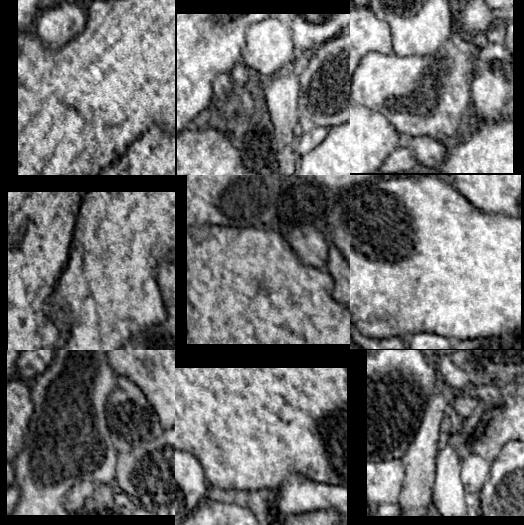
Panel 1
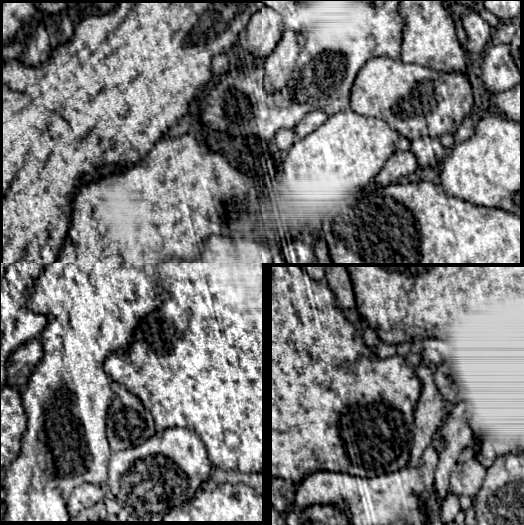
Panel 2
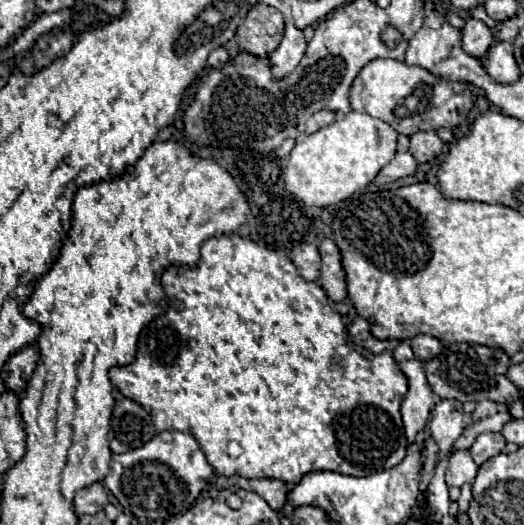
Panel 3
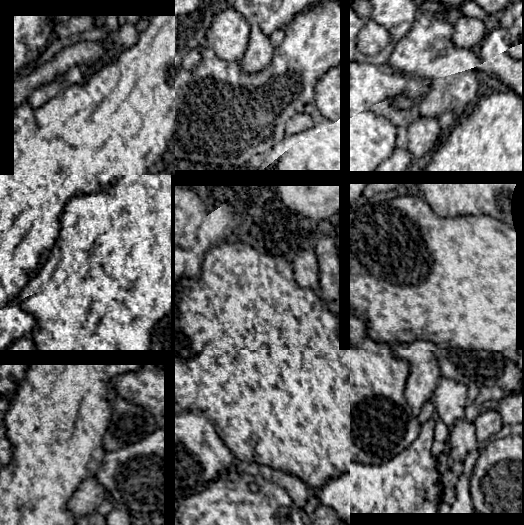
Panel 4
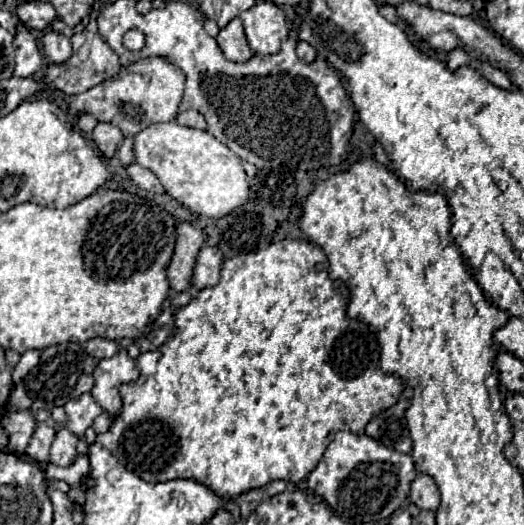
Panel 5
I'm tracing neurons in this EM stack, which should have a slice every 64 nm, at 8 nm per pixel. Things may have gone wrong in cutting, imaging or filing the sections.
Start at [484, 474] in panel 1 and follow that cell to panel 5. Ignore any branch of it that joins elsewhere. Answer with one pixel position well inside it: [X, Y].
[62, 450]

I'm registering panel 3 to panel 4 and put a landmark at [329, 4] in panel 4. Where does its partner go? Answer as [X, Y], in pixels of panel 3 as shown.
[360, 0]

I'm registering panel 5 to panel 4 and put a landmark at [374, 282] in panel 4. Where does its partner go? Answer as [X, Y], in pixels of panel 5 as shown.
[143, 278]

